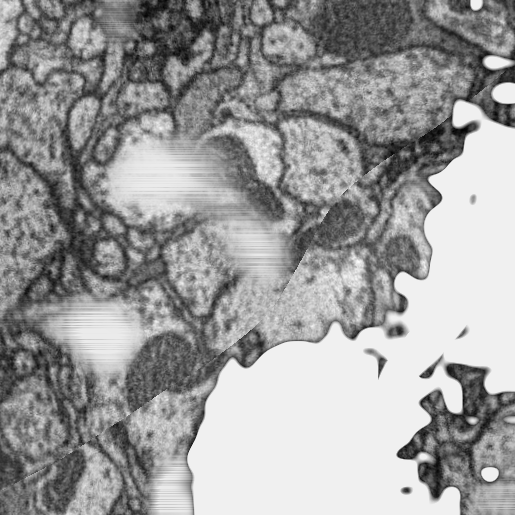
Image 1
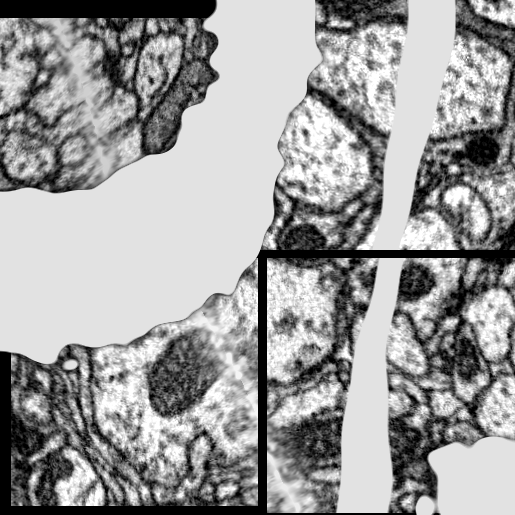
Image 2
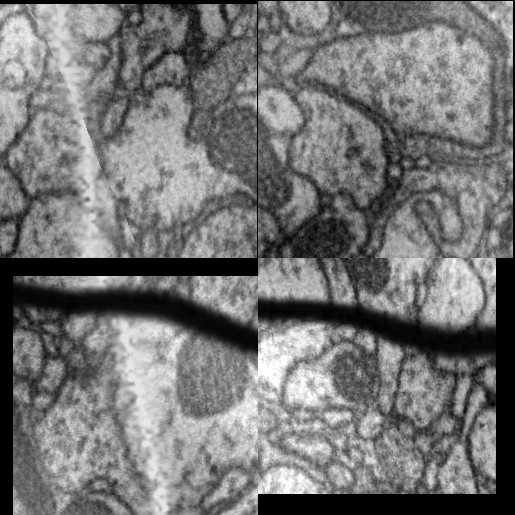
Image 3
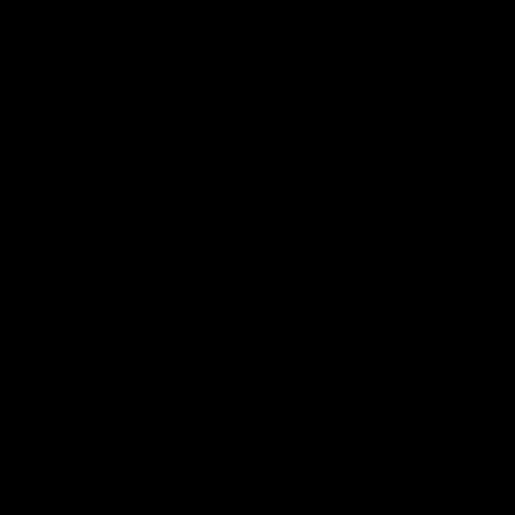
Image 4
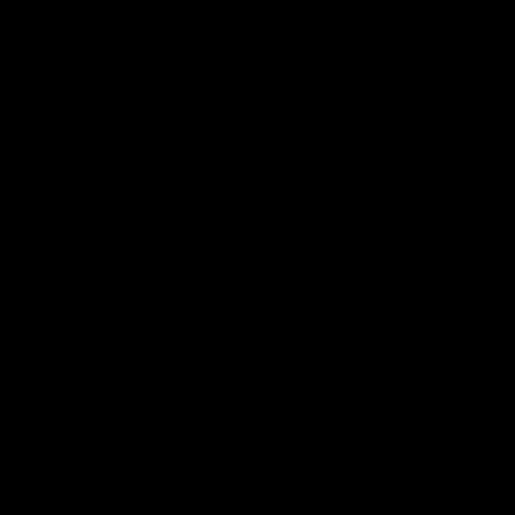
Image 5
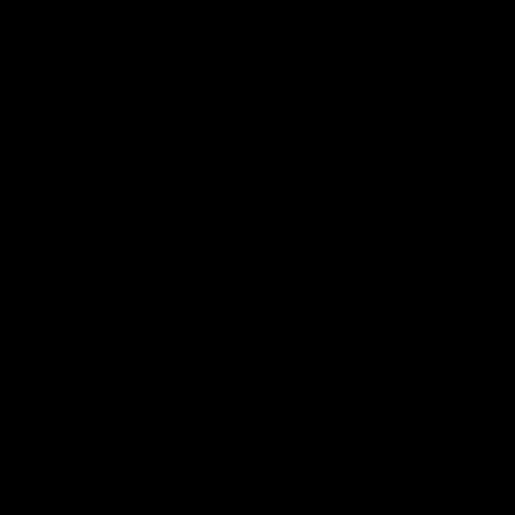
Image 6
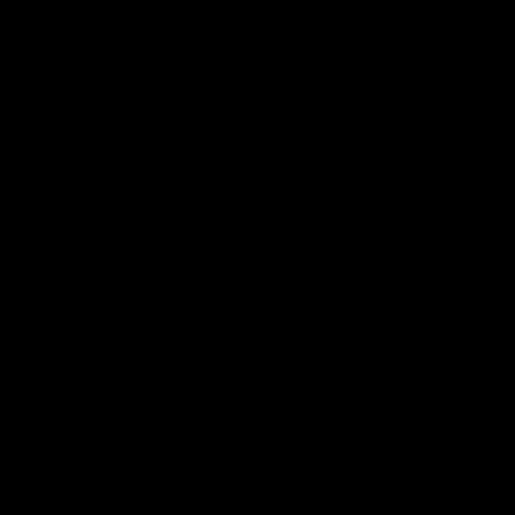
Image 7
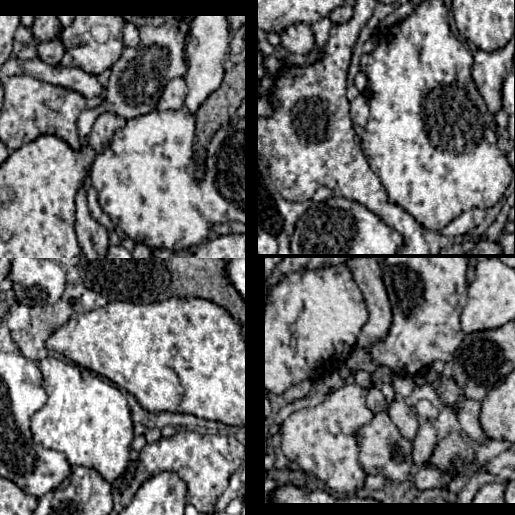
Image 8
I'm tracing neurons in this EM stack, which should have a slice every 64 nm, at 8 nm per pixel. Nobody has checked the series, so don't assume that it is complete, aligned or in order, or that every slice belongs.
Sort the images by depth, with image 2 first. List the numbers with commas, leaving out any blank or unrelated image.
2, 1, 3, 8

